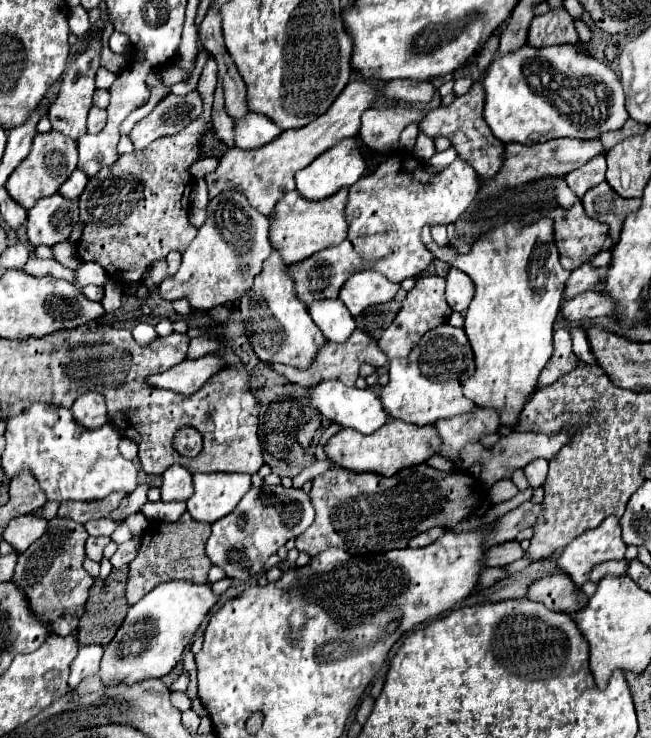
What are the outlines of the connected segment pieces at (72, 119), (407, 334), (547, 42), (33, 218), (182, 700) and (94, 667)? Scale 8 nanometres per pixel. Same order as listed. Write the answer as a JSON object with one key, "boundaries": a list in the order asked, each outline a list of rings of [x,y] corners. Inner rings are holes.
{"boundaries":[[[[93,40],[89,44],[89,48],[85,52],[79,54],[79,58],[75,62],[71,62],[63,74],[63,82],[61,82],[61,88],[59,88],[59,98],[51,104],[51,110],[49,110],[49,120],[51,120],[51,126],[73,138],[73,140],[79,140],[83,134],[85,134],[85,122],[87,122],[87,112],[91,108],[91,98],[93,98],[93,92],[95,92],[95,72],[99,70],[99,52],[101,52],[101,40]]],[[[421,276],[417,278],[417,284],[413,290],[407,292],[399,314],[395,316],[393,324],[383,332],[379,346],[383,352],[387,352],[389,358],[401,358],[411,352],[413,346],[419,344],[425,332],[437,328],[439,324],[445,324],[451,316],[451,308],[445,302],[445,278],[441,276]]],[[[565,8],[551,10],[543,16],[535,16],[529,28],[529,40],[533,48],[545,48],[553,44],[577,44],[579,34],[575,30],[573,18]]],[[[61,194],[39,200],[27,218],[27,236],[33,246],[53,246],[69,238],[73,226],[79,222],[77,200],[67,200]]],[[[175,692],[175,694],[171,694],[171,704],[173,704],[179,712],[185,712],[185,710],[191,708],[191,700],[187,698],[185,692]]],[[[81,646],[77,658],[71,662],[69,688],[77,688],[87,676],[97,674],[101,656],[103,656],[103,648],[101,646]]]]}

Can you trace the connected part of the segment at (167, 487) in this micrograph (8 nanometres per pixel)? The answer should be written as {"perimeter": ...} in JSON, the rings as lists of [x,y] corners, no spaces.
{"perimeter":[[[175,464],[163,472],[163,484],[161,484],[163,502],[189,500],[191,494],[193,494],[193,480],[191,480],[191,472],[187,468]]]}

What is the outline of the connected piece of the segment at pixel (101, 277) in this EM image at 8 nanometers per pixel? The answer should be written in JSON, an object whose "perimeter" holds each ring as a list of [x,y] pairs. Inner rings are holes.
{"perimeter":[[[81,262],[79,268],[75,270],[75,280],[79,286],[87,286],[87,284],[103,286],[107,276],[105,276],[105,270],[97,262]]]}

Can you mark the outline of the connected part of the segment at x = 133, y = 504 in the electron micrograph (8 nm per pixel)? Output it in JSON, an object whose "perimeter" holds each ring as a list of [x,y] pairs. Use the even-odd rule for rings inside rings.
{"perimeter":[[[137,486],[135,492],[129,494],[129,498],[127,498],[127,508],[121,510],[121,514],[119,514],[119,518],[117,518],[119,522],[123,522],[129,514],[141,510],[141,506],[147,502],[147,490],[149,490],[149,486]]]}

